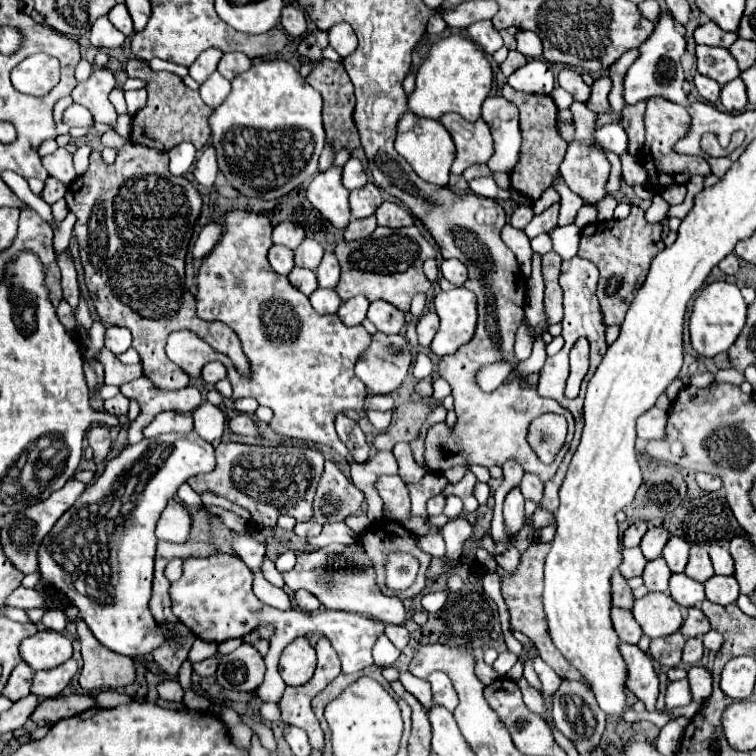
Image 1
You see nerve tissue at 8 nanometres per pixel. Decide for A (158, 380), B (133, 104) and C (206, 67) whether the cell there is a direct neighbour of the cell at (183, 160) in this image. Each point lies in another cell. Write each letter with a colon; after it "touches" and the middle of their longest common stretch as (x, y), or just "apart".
A: touches (169, 168)
B: apart
C: apart

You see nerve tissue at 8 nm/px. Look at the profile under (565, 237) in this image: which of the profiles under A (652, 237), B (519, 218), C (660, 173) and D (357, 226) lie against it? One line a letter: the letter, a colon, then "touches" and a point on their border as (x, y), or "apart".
A: touches (578, 242)
B: apart
C: apart
D: apart

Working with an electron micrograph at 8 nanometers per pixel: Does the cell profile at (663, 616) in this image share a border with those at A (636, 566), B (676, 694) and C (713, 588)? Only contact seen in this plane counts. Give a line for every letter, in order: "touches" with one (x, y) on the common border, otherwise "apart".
A: apart
B: apart
C: apart

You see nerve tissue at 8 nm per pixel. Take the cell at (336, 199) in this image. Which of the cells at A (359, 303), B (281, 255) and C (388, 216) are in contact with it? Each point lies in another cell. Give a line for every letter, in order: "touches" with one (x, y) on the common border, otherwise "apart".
A: apart
B: apart
C: apart

